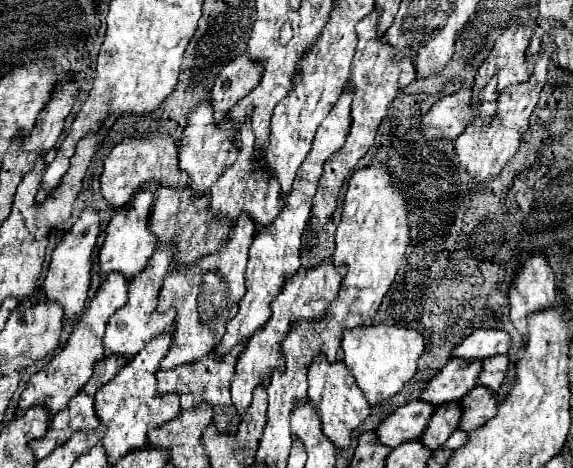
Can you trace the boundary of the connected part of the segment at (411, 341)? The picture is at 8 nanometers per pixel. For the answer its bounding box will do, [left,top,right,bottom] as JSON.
[342,325,424,405]

